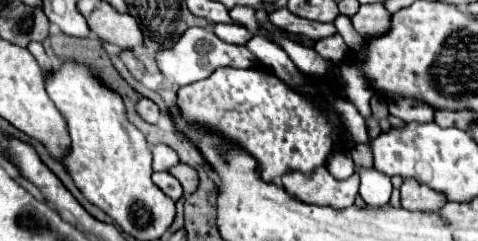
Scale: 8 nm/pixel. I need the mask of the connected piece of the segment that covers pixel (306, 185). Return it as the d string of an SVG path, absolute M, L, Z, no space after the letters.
M324 165L318 167L310 177L302 173L288 173L282 177L282 187L288 191L290 197L302 203L336 209L346 209L354 204L359 185L360 177L357 173L344 181L338 181L328 173Z

